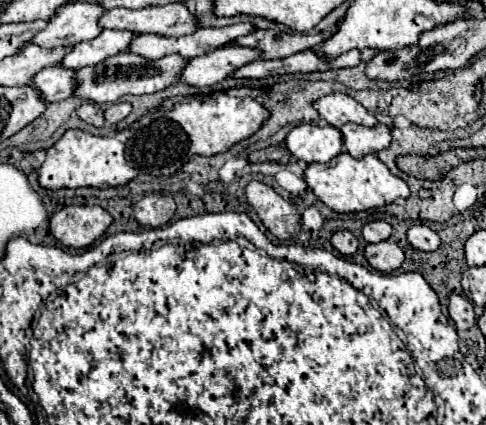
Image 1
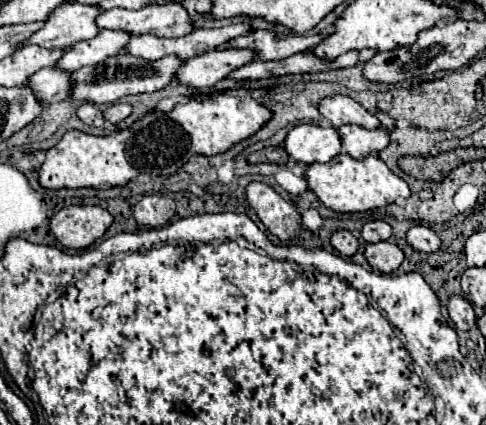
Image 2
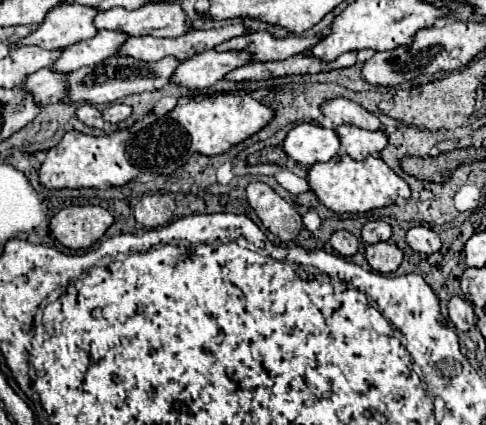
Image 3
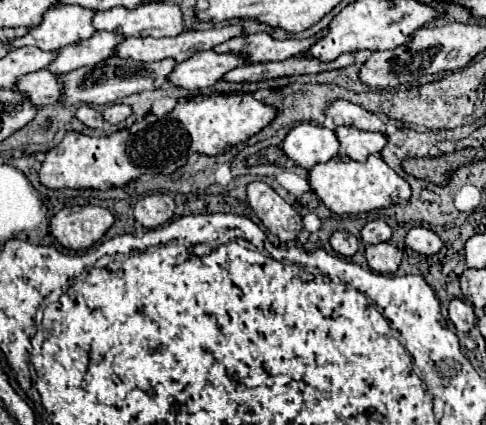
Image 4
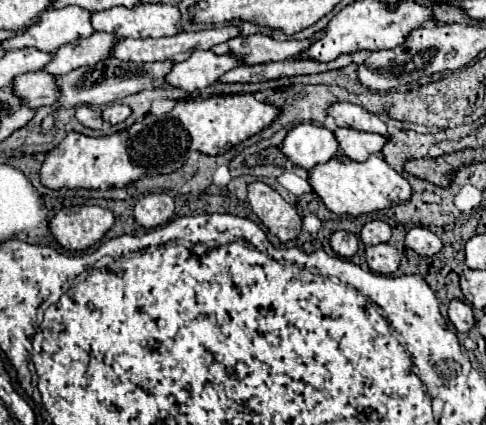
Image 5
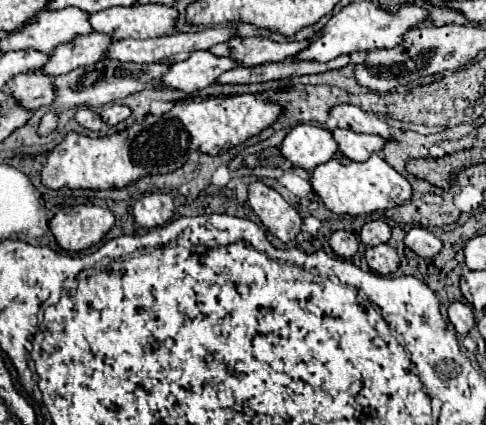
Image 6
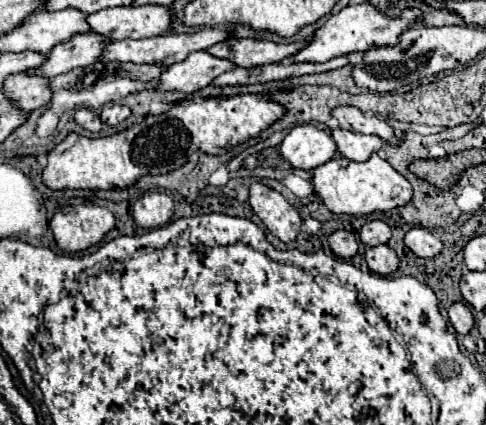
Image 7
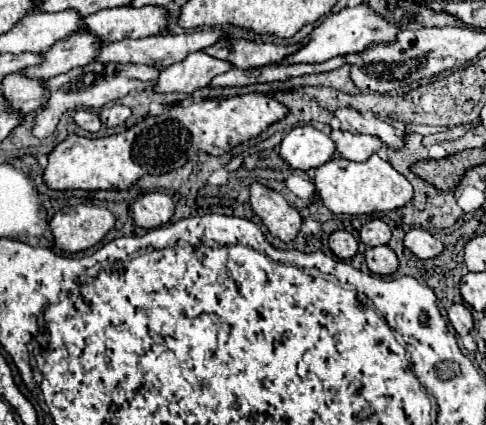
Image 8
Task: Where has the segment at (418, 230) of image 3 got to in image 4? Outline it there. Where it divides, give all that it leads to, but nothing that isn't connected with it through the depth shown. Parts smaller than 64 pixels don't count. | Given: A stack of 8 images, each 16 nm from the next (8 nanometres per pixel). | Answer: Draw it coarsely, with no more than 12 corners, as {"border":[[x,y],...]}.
{"border":[[414,226],[406,246],[422,256],[440,252],[442,240],[430,228]]}

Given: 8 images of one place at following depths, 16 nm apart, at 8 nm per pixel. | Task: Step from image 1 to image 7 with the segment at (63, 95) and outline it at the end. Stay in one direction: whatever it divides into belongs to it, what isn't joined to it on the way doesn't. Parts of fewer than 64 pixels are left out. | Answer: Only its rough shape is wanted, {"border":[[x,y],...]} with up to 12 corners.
{"border":[[8,76],[2,92],[24,112],[52,98],[48,78]]}

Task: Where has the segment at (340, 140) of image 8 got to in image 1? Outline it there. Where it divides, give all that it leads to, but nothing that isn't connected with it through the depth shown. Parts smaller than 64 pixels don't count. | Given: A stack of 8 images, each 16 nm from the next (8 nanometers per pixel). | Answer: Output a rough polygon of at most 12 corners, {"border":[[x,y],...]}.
{"border":[[358,124],[338,128],[354,158],[378,154],[390,146],[390,128]]}

